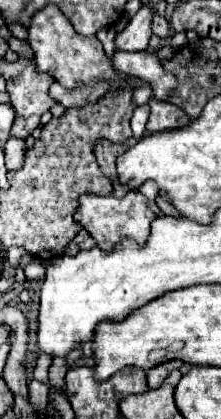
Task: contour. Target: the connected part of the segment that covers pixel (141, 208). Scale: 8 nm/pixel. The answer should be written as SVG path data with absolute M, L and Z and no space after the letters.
M127 192L123 198L109 196L95 196L95 194L83 194L79 198L79 210L75 214L75 220L89 232L91 238L95 238L97 246L101 250L113 250L115 244L119 244L123 238L133 238L137 244L145 244L151 232L151 222L155 214L149 208L147 198L141 192Z

